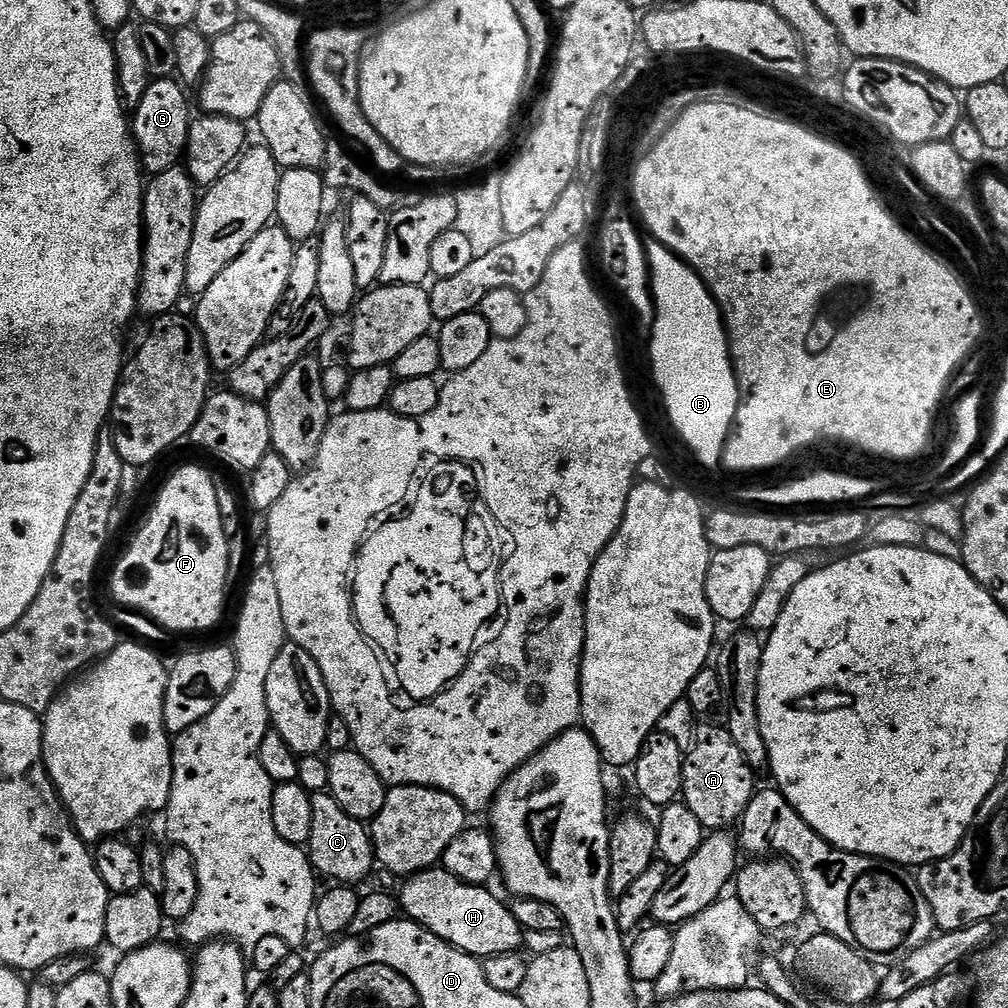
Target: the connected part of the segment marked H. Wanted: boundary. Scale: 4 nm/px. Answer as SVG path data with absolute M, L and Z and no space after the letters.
M443 866L418 872L403 884L404 889L398 892L403 915L447 944L477 958L521 951L520 943L526 939L524 929L514 918L511 907L487 892L487 887L462 882Z

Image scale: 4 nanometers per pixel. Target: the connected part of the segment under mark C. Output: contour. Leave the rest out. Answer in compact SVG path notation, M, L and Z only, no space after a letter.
M313 793L311 800L313 811L313 825L311 836L308 839L307 847L309 860L312 867L319 875L324 875L348 886L359 884L375 867L375 848L372 845L372 838L365 823L351 818L331 793Z

